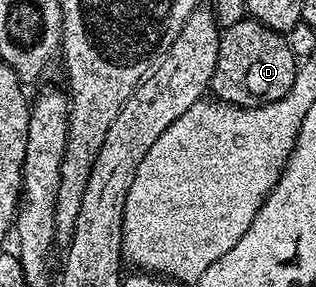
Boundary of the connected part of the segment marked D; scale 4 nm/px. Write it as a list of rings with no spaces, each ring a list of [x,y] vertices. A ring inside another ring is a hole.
[[[245,18],[223,28],[219,37],[217,66],[213,70],[210,91],[214,99],[239,108],[256,108],[283,100],[291,92],[297,71],[295,52],[287,45],[288,37],[274,32],[259,20]]]

